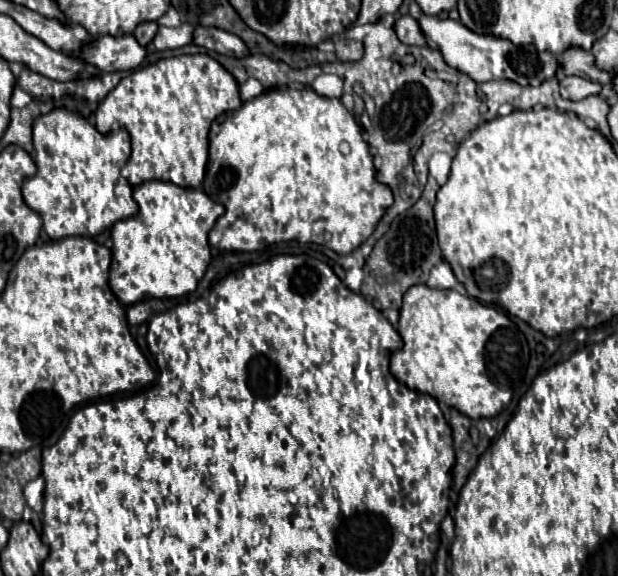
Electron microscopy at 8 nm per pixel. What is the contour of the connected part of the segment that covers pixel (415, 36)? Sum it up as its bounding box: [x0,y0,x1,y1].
[394,16,426,46]

